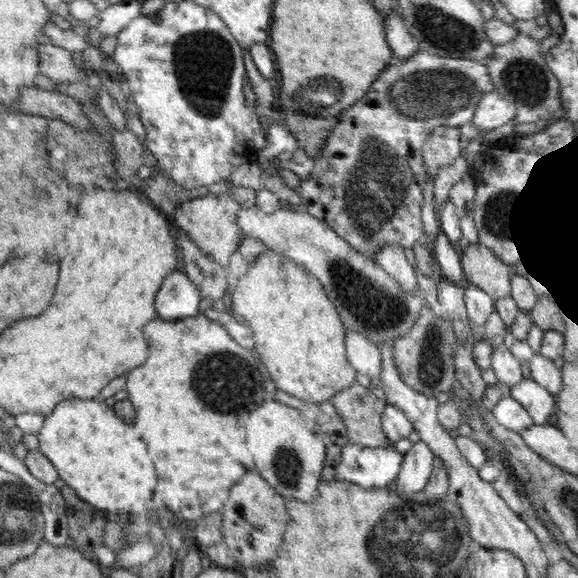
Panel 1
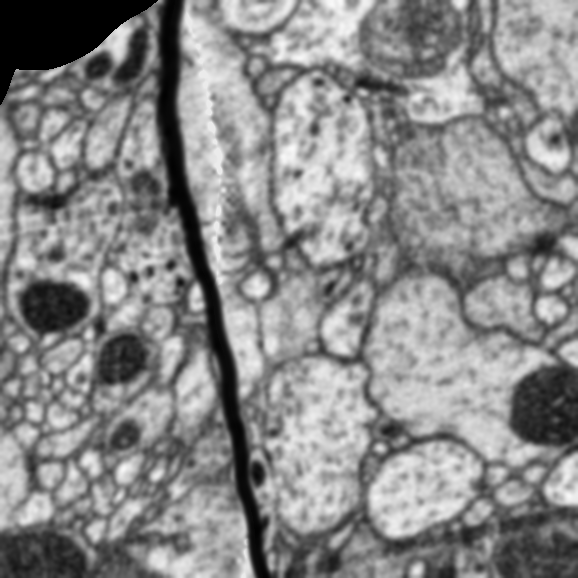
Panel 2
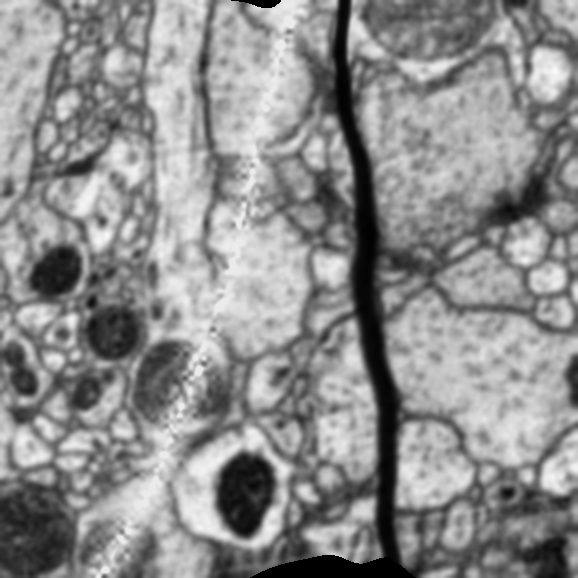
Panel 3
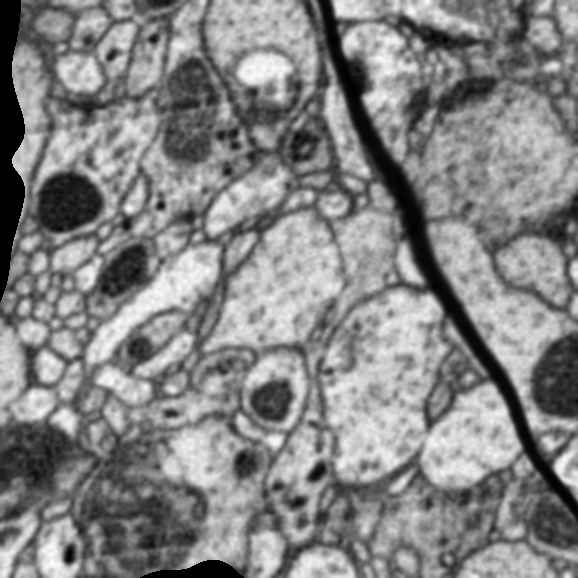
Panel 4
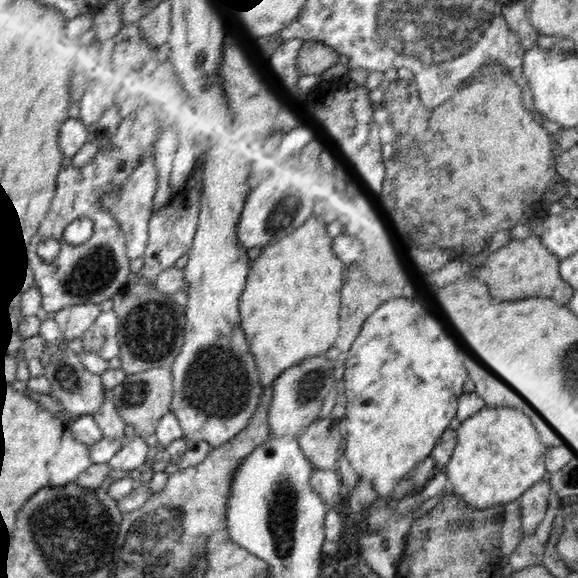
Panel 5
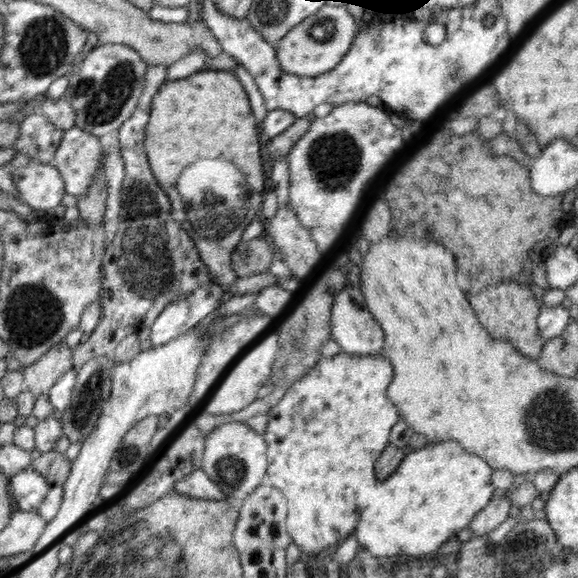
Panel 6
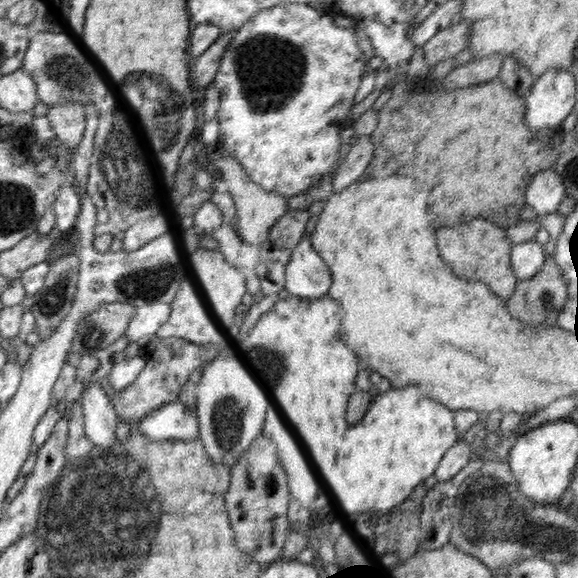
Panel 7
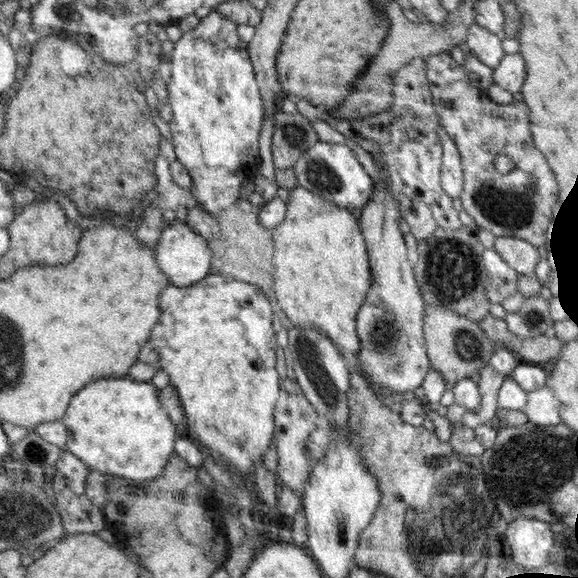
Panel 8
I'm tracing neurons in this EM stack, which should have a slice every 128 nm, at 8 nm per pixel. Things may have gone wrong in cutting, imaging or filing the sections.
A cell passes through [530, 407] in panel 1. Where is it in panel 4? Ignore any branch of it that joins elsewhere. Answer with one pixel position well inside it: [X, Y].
[48, 367]

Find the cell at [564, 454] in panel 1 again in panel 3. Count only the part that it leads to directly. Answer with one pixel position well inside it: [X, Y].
[29, 451]

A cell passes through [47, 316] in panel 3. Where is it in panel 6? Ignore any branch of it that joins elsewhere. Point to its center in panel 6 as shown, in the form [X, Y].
[38, 378]

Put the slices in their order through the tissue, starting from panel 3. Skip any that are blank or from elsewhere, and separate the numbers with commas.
3, 5, 8, 2, 4, 6, 7, 1

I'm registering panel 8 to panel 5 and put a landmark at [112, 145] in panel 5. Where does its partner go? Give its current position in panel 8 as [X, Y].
[470, 88]

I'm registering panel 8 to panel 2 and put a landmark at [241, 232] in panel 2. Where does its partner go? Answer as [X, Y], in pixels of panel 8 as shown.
[283, 147]

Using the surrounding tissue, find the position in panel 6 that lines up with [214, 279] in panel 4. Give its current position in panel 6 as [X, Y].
[178, 379]

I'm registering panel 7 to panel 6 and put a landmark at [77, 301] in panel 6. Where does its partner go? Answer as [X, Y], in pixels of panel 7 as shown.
[58, 199]

